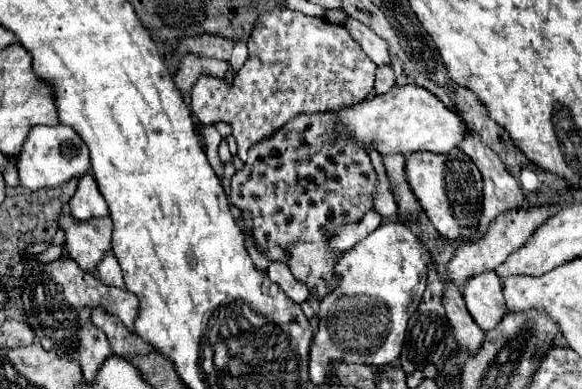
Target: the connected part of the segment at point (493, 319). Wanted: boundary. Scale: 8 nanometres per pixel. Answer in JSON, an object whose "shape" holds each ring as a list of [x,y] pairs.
{"shape":[[[494,271],[474,275],[464,283],[462,297],[472,319],[482,331],[492,329],[504,315],[506,305],[502,297],[502,281]]]}

